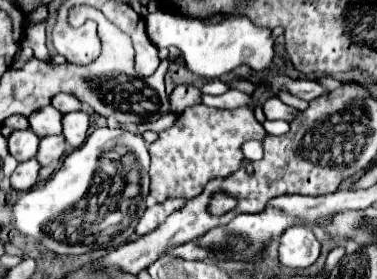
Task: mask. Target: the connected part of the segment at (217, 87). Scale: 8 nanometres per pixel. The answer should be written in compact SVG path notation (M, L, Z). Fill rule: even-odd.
M214 79L214 81L208 81L204 83L202 87L202 93L210 93L210 95L220 95L220 93L226 93L230 87L228 83L222 83L220 79Z

